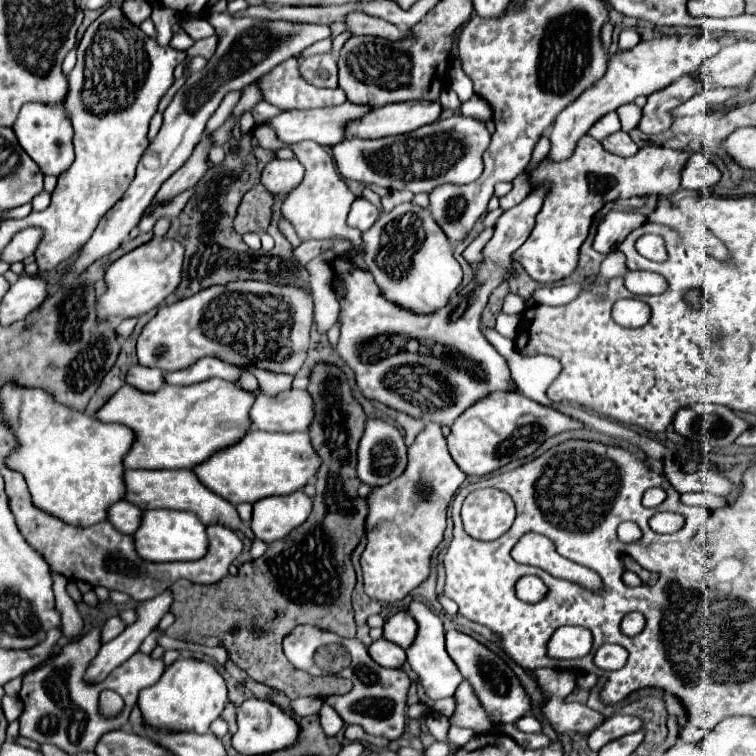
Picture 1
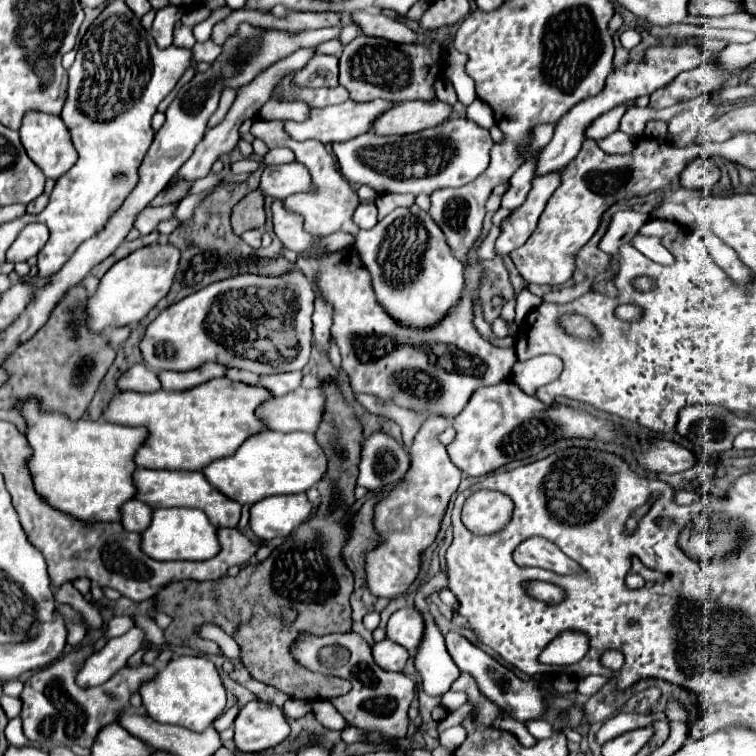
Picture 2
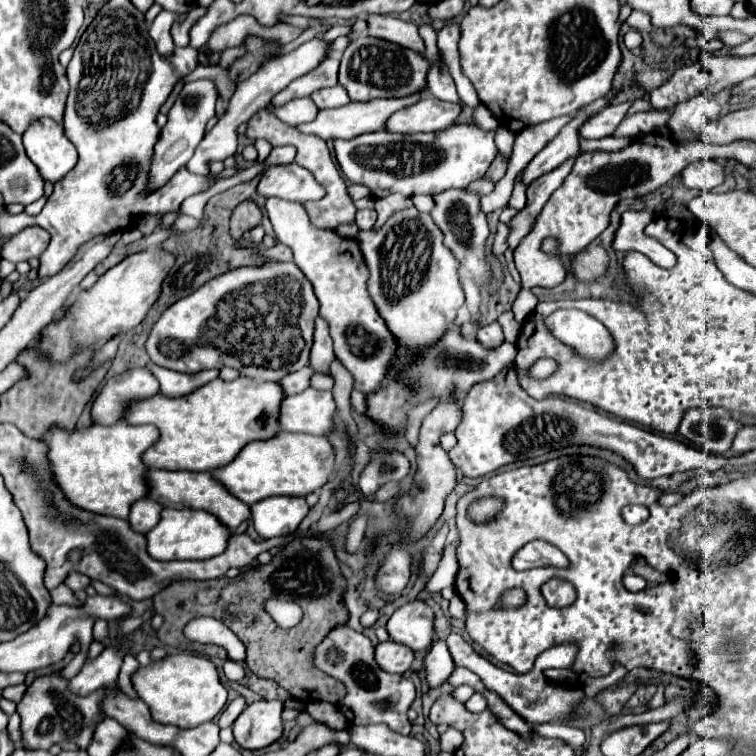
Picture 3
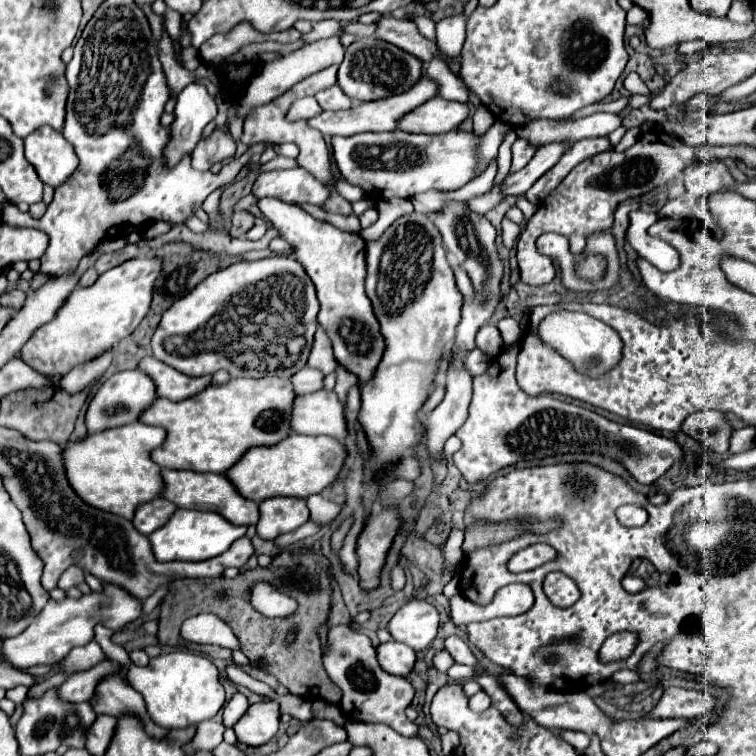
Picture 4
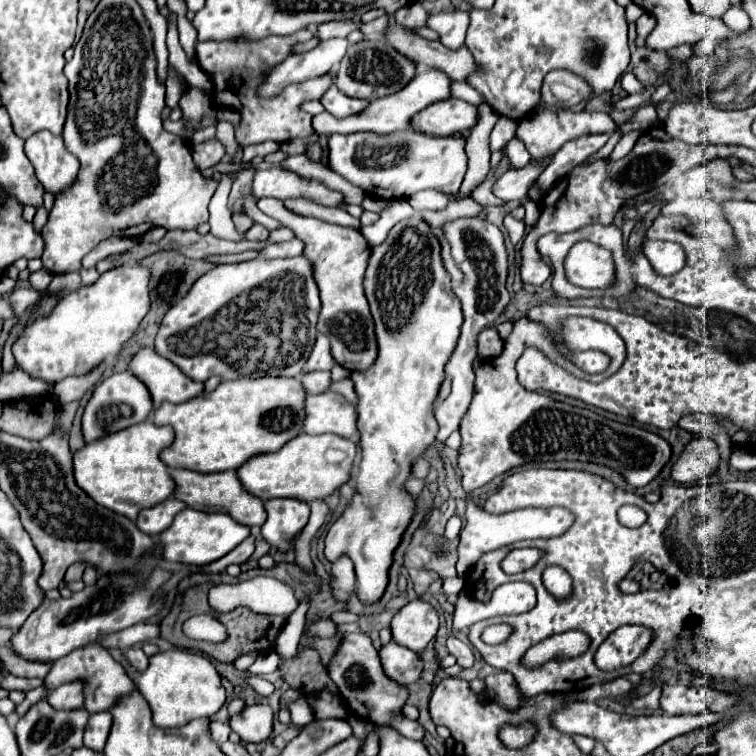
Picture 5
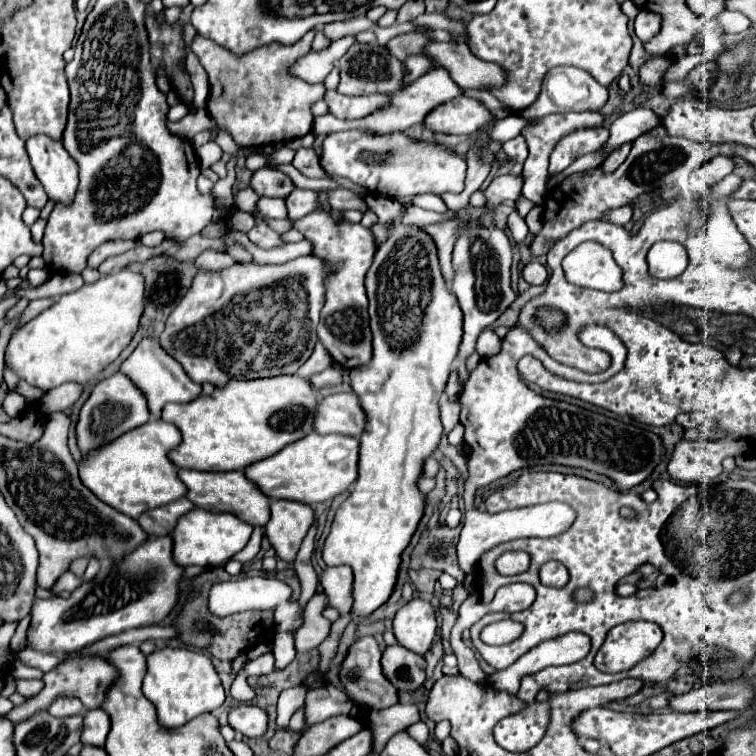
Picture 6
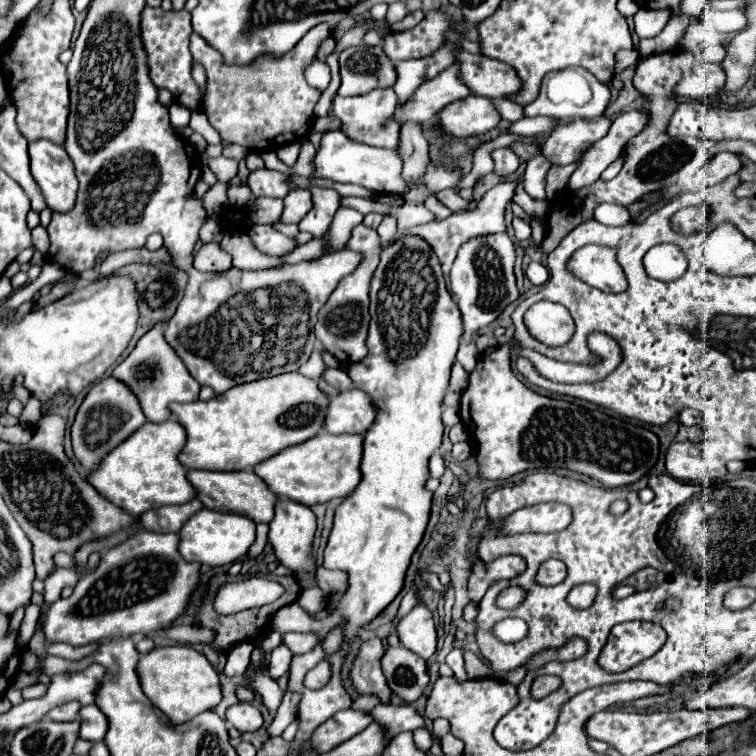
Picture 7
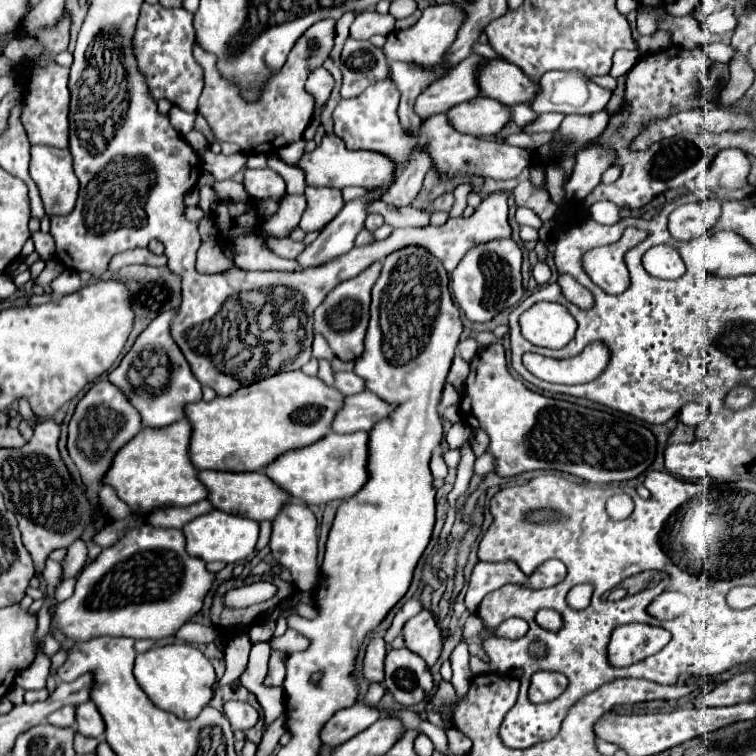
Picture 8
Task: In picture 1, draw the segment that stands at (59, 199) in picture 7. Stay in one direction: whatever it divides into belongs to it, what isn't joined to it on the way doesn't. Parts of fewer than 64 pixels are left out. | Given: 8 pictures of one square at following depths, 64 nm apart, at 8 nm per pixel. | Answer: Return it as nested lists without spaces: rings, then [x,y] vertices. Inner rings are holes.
[[[60,100],[60,104],[36,104],[36,102],[24,104],[12,130],[14,130],[20,146],[24,148],[24,152],[40,166],[40,170],[44,174],[58,176],[60,172],[64,172],[68,168],[68,164],[72,164],[72,160],[74,160],[72,124],[66,114],[64,100]]]

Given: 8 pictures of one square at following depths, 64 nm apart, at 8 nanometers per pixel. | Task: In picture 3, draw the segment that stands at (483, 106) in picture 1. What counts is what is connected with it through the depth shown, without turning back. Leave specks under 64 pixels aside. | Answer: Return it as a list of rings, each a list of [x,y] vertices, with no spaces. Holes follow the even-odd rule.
[[[478,104],[474,108],[472,118],[474,118],[474,124],[484,128],[484,130],[496,130],[498,128],[498,120],[492,116],[492,112],[488,112],[488,108],[484,108],[484,104]]]

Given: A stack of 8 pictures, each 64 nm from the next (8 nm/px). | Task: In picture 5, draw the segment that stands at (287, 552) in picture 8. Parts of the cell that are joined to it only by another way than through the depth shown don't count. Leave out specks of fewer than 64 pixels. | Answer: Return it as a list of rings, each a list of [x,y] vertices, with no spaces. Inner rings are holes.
[[[274,498],[264,502],[266,510],[266,522],[262,524],[260,532],[262,538],[286,550],[290,542],[296,538],[296,534],[306,526],[308,516],[310,516],[310,506],[308,502],[300,502],[294,498]]]

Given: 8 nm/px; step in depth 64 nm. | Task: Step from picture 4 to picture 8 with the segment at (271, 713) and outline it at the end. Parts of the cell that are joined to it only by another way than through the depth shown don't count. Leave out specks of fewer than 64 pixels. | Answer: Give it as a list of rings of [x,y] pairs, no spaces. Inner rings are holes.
[[[236,700],[226,702],[224,714],[230,720],[232,728],[236,728],[236,730],[250,730],[258,722],[258,712],[246,702],[236,702]]]

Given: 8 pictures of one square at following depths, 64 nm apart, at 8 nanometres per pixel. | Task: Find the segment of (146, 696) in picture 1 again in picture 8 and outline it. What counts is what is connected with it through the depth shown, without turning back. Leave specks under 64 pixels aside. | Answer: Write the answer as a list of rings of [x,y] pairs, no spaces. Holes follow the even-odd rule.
[[[166,644],[156,646],[144,654],[136,656],[134,676],[140,688],[148,694],[148,698],[162,710],[172,712],[180,718],[196,718],[204,706],[214,698],[214,682],[216,674],[210,660],[190,644]]]

